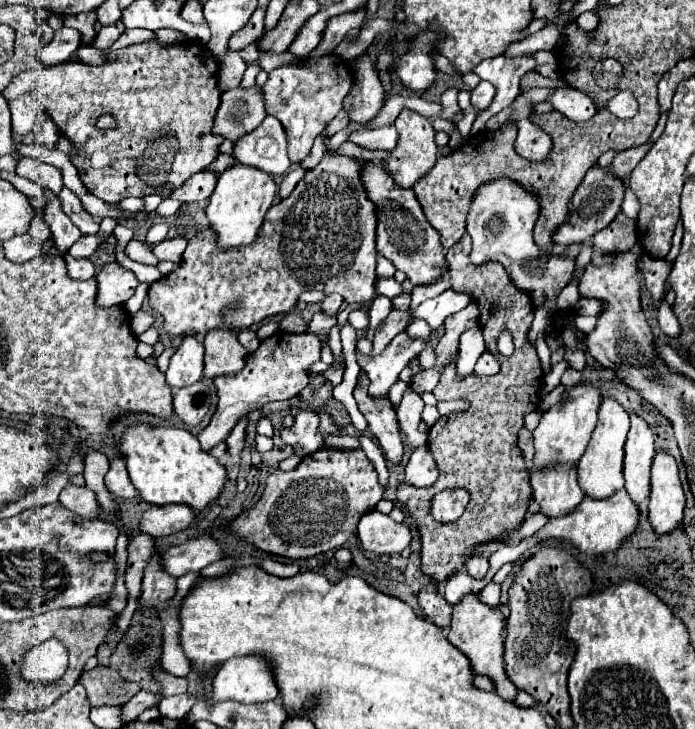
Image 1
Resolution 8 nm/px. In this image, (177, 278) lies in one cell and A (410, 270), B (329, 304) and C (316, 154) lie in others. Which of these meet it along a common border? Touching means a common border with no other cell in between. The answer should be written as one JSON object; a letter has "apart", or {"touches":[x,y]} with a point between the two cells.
{"A":{"touches":[373,203]},"B":{"touches":[339,295]},"C":{"touches":[318,163]}}

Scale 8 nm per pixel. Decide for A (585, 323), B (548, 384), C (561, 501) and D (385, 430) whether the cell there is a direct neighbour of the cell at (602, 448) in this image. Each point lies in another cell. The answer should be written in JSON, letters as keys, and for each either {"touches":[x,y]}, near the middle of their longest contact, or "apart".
{"A":"apart","B":"apart","C":{"touches":[578,480]},"D":"apart"}

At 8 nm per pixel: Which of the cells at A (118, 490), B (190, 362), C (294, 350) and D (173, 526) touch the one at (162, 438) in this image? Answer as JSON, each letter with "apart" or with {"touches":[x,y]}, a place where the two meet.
{"A":{"touches":[128,474]},"B":"apart","C":{"touches":[200,445]},"D":{"touches":[177,503]}}

